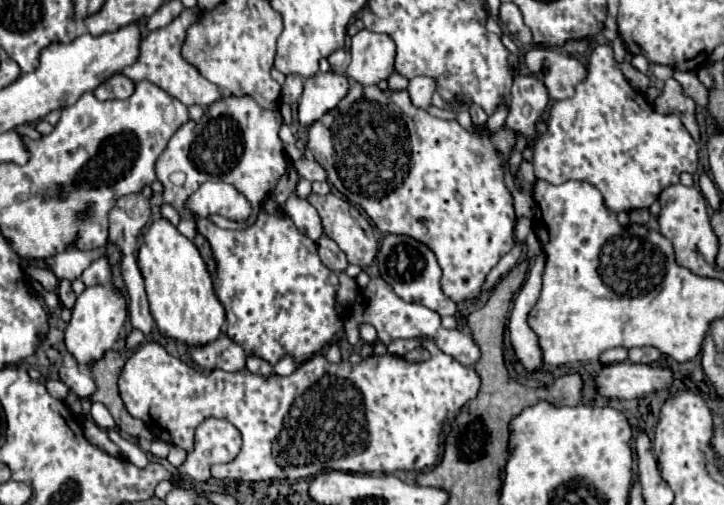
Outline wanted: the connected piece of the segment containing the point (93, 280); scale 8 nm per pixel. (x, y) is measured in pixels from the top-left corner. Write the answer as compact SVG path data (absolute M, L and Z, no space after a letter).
M100 256L98 260L94 260L80 276L80 280L84 282L84 286L96 286L96 284L112 284L112 270L108 264L106 256Z

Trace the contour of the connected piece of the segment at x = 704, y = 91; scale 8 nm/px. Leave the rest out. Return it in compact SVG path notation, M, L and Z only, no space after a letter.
M676 70L674 78L680 82L684 94L690 96L694 102L708 102L708 88L704 88L704 84L696 78L696 74Z

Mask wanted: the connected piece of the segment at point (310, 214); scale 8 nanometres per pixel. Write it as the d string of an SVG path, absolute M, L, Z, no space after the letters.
M290 196L284 206L286 214L290 216L290 220L294 222L294 226L308 238L312 240L318 240L322 236L322 222L320 222L320 216L316 212L314 206L310 206L308 200L304 198L298 198L298 196Z

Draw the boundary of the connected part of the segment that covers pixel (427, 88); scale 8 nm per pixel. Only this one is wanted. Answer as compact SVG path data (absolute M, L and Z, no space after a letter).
M428 76L412 78L410 86L408 86L412 104L418 106L418 108L428 108L430 100L432 100L432 94L434 94L434 88L436 88L436 82L432 78L428 78Z

